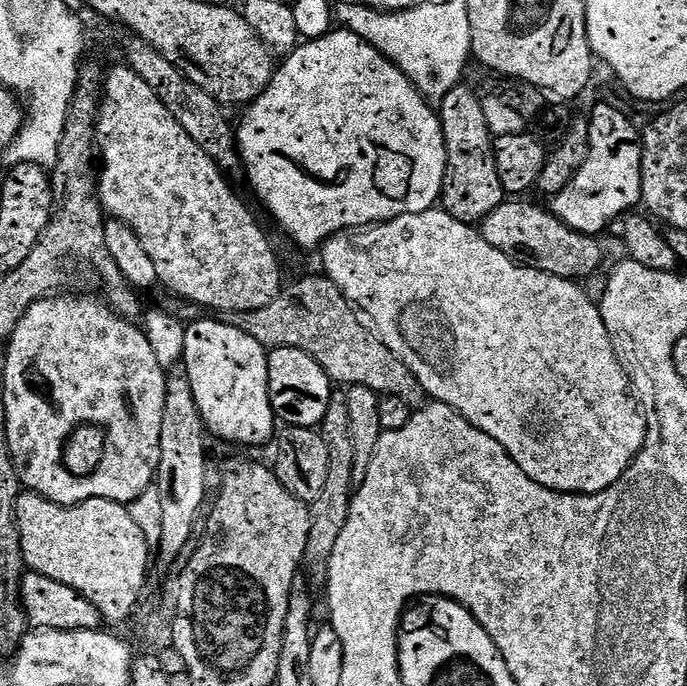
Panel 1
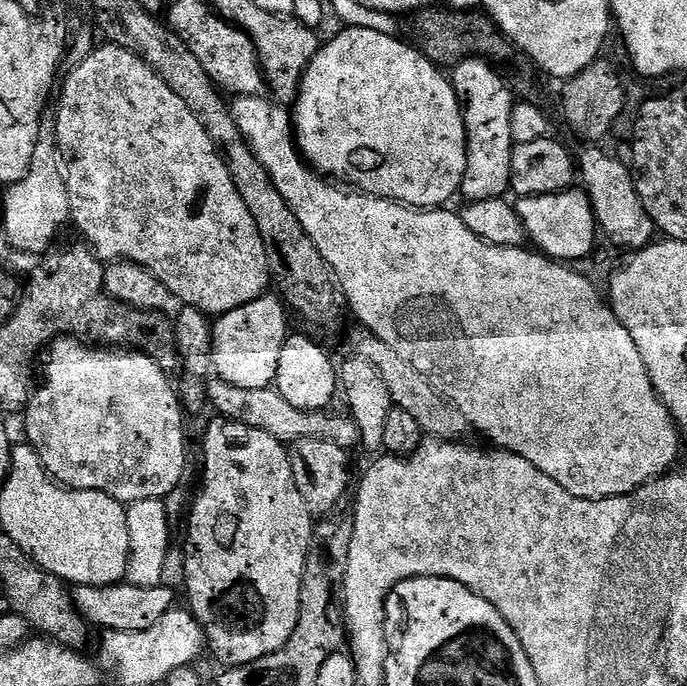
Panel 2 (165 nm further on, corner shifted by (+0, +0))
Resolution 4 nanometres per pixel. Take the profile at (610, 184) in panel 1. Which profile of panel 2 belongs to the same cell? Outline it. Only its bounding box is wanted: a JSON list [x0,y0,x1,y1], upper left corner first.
[514,190,598,262]

